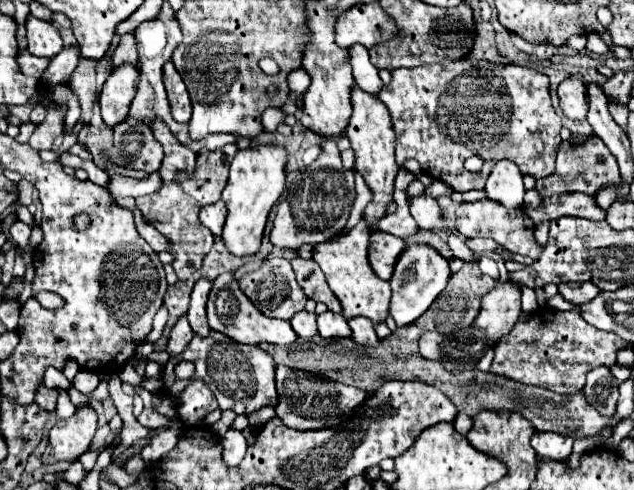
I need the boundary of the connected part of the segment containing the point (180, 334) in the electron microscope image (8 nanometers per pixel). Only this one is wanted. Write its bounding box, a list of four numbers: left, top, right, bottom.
[168,314,194,354]

